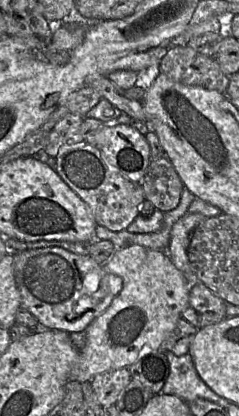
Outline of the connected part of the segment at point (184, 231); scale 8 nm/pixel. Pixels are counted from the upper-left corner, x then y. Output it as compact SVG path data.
M188 214L182 216L172 227L168 246L168 255L174 266L183 273L190 285L198 283L193 273L189 259L188 247L193 230L206 219L201 214Z

